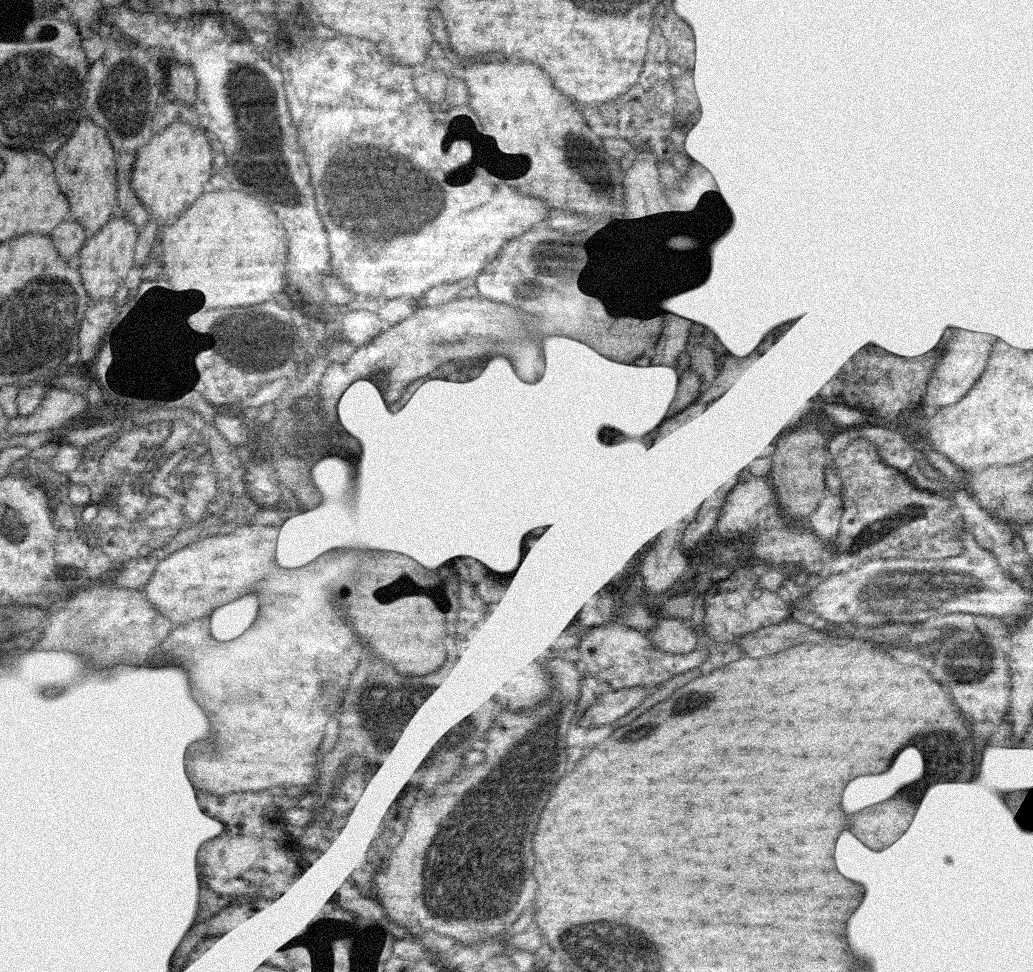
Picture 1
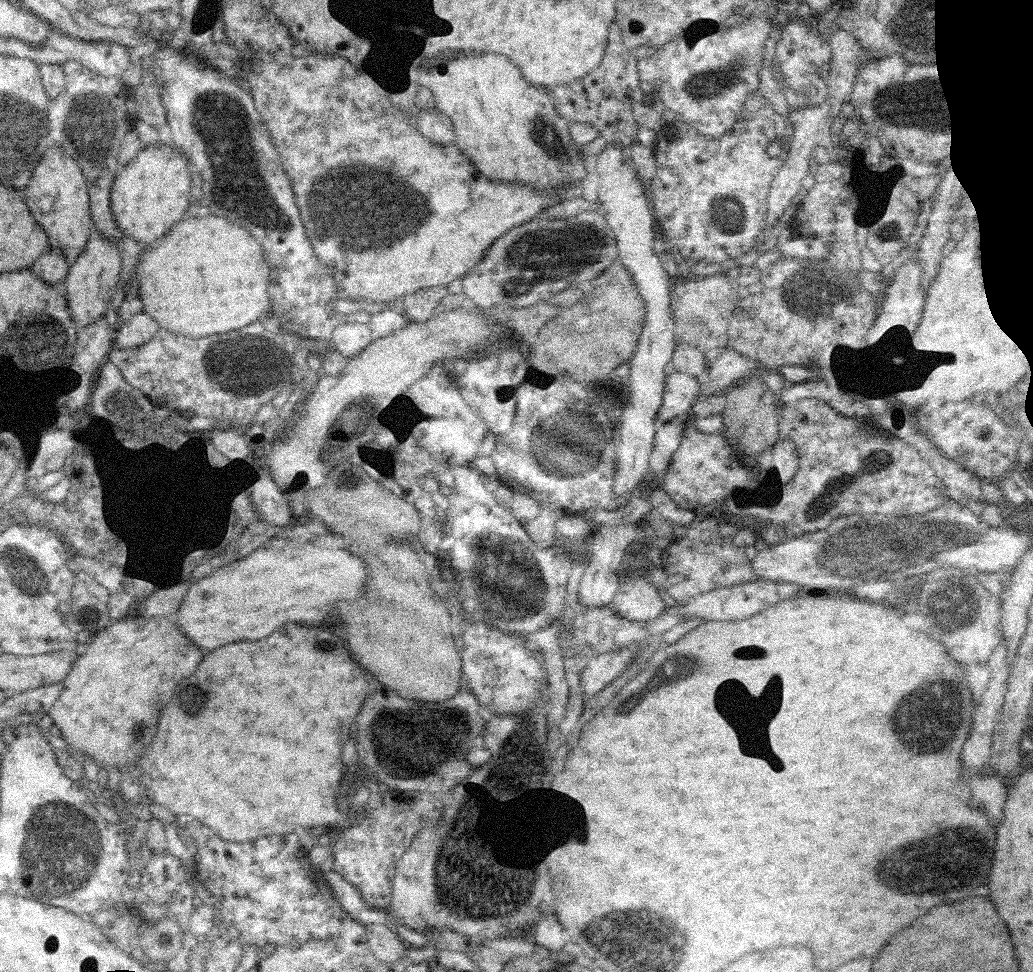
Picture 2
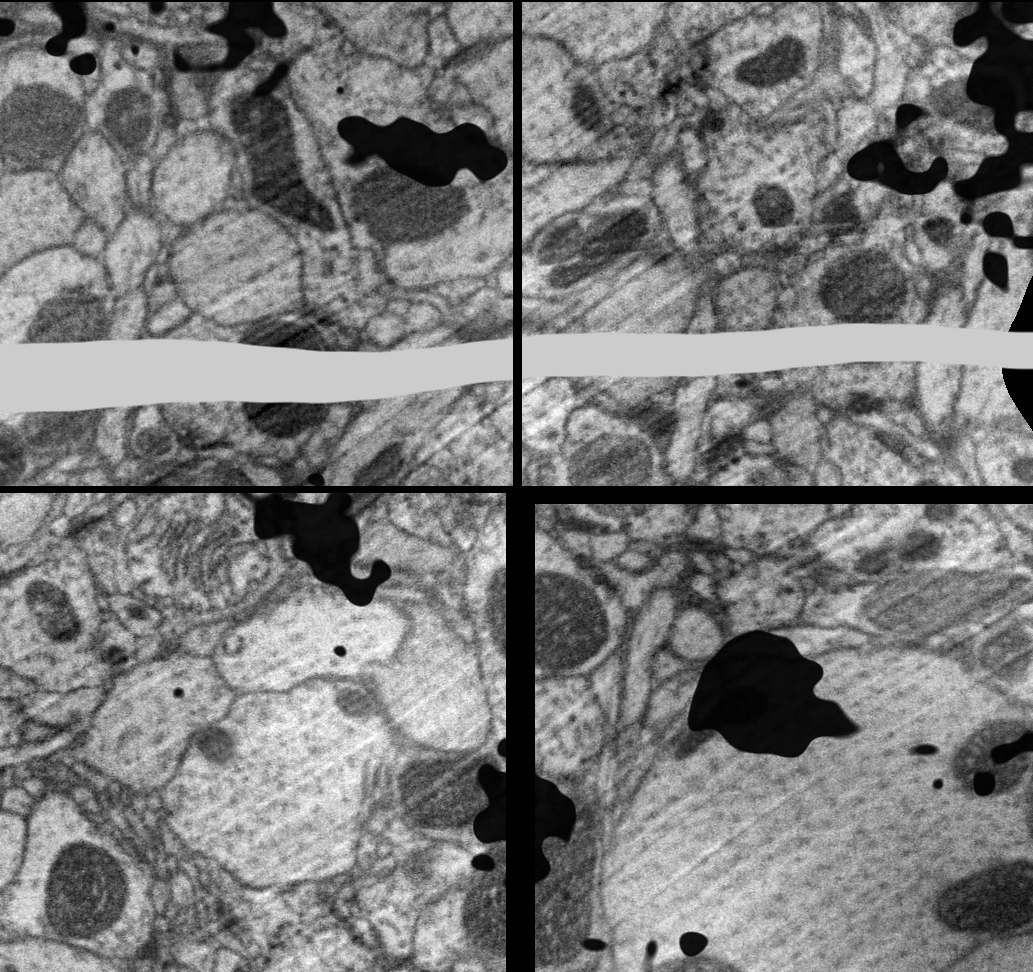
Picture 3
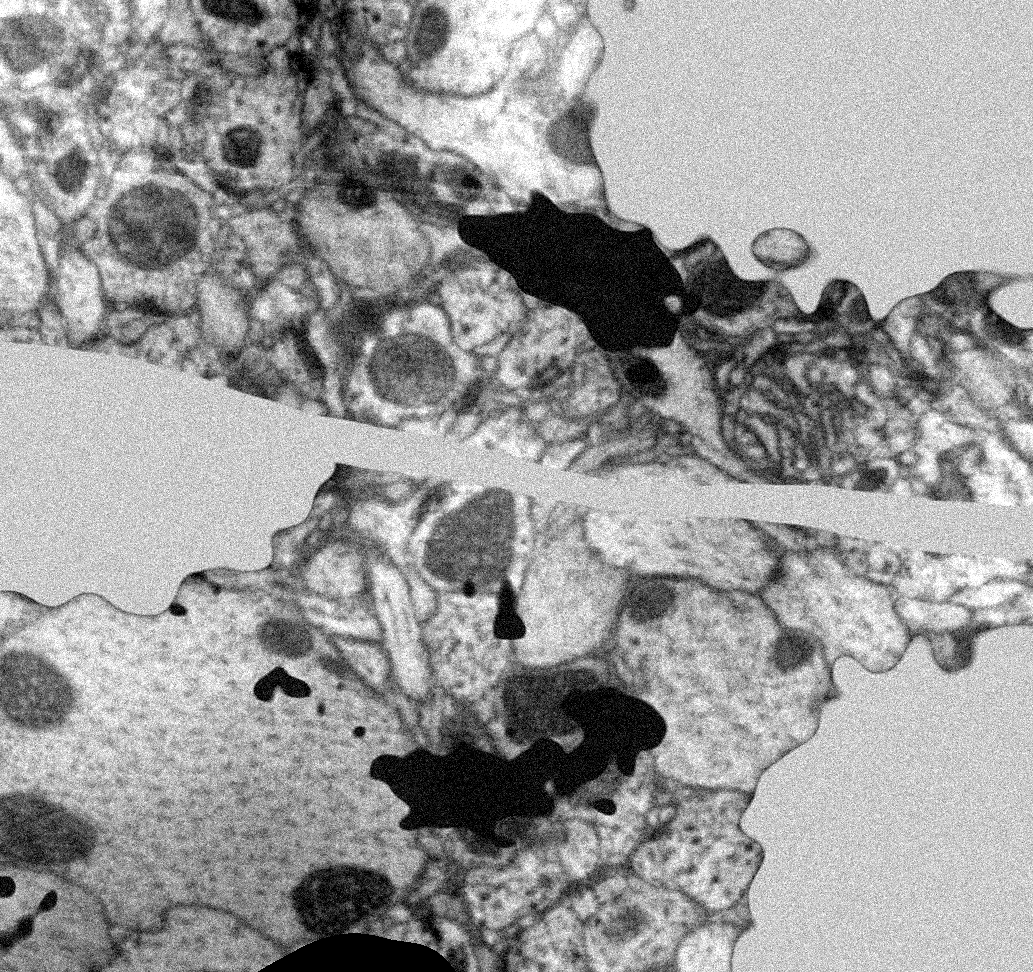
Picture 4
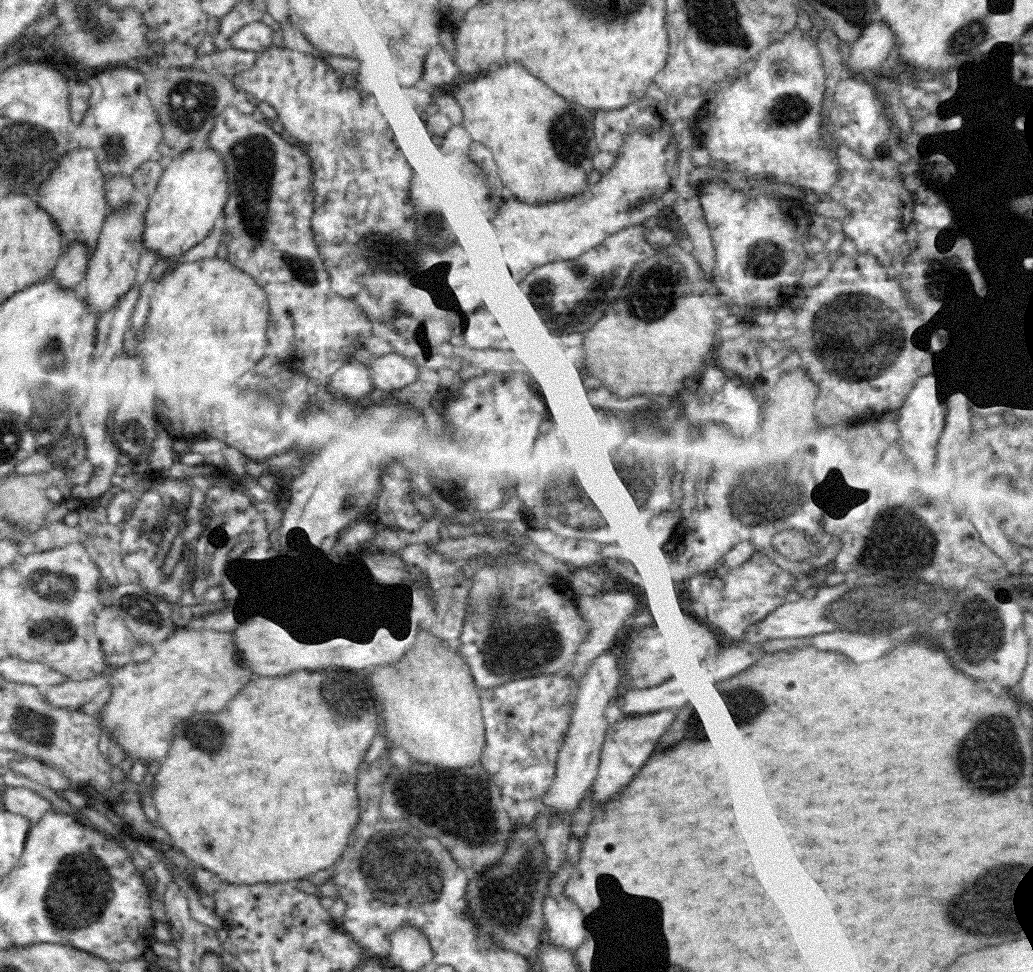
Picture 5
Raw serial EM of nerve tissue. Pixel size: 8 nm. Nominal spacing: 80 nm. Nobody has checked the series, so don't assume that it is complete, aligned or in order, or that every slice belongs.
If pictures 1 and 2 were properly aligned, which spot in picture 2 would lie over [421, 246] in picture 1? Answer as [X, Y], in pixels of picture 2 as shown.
[405, 254]

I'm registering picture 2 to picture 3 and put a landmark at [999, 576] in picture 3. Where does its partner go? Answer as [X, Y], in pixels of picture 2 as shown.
[944, 520]

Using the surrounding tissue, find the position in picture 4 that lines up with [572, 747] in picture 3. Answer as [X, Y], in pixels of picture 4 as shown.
[464, 660]

